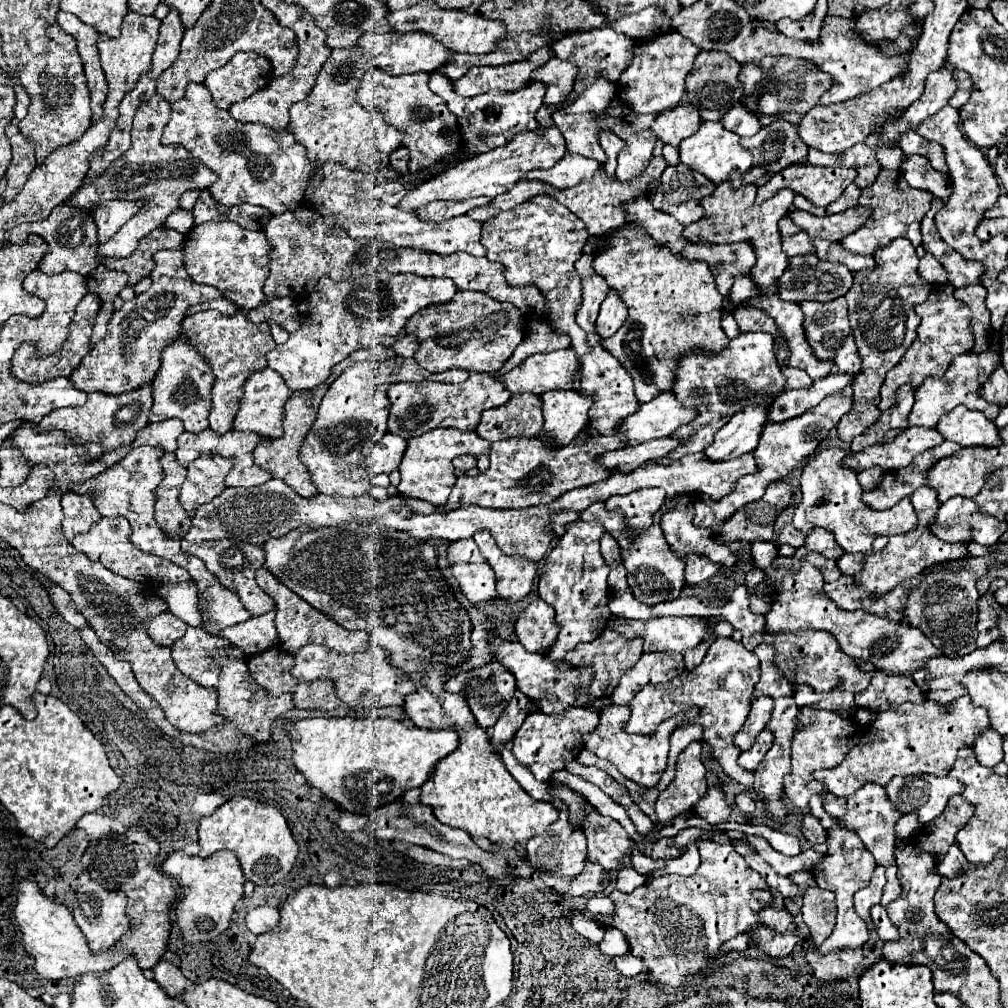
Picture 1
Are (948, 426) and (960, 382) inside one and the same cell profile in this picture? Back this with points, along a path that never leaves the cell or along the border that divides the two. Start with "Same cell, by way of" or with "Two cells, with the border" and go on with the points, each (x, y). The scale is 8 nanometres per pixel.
Two cells, with the border (935, 428), (942, 416), (945, 416), (959, 405), (984, 412), (990, 420), (994, 421)

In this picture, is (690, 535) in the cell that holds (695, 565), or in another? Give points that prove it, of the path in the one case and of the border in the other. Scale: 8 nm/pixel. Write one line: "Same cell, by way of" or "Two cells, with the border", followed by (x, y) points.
Two cells, with the border (684, 558), (690, 554), (699, 554), (707, 556), (707, 559), (710, 559), (712, 562), (722, 565), (721, 571)

